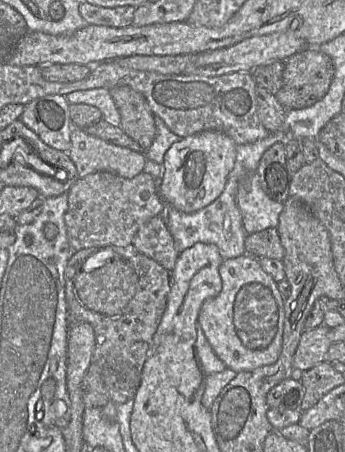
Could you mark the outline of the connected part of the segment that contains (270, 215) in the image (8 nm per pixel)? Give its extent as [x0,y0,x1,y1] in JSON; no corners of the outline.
[236,173,284,235]

